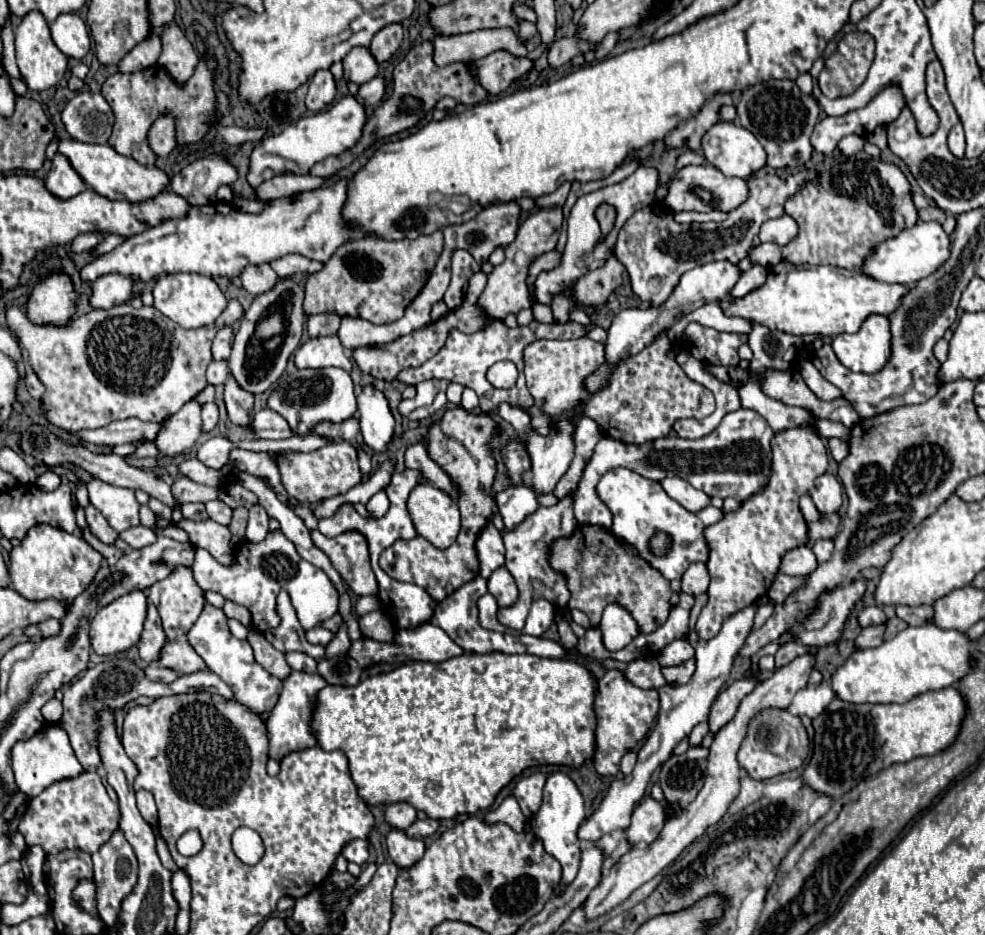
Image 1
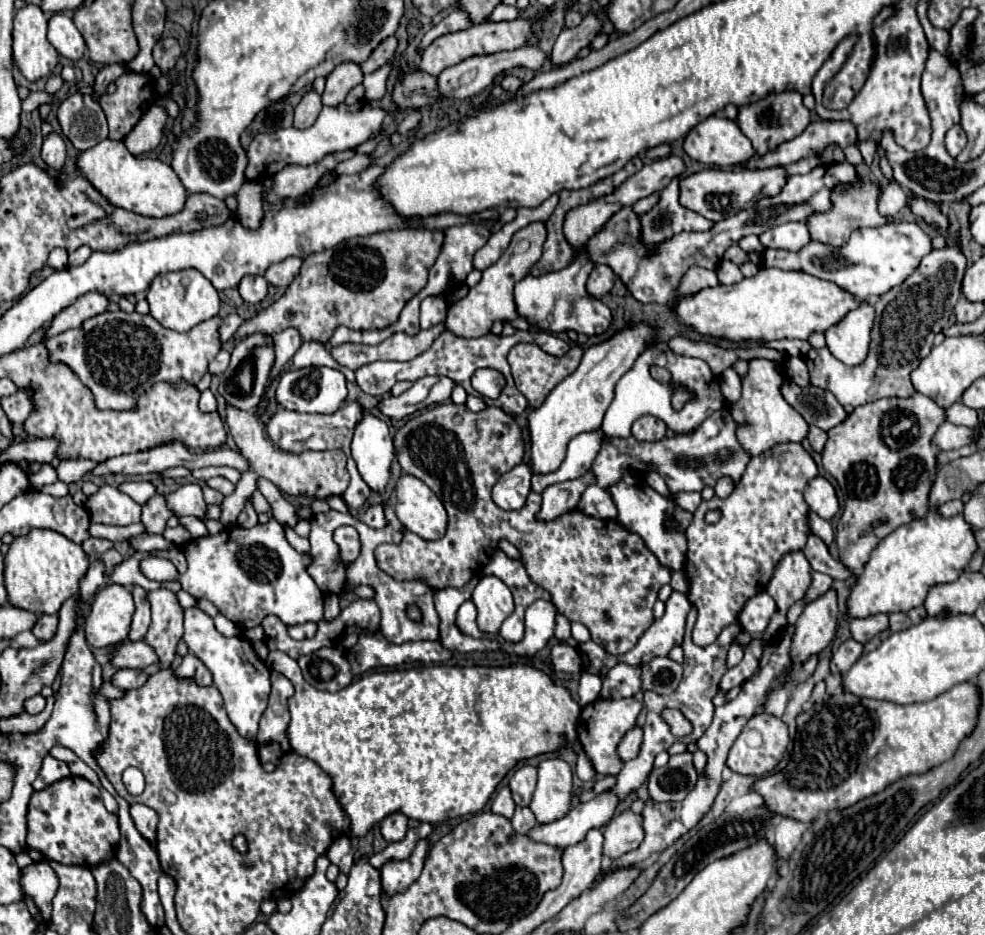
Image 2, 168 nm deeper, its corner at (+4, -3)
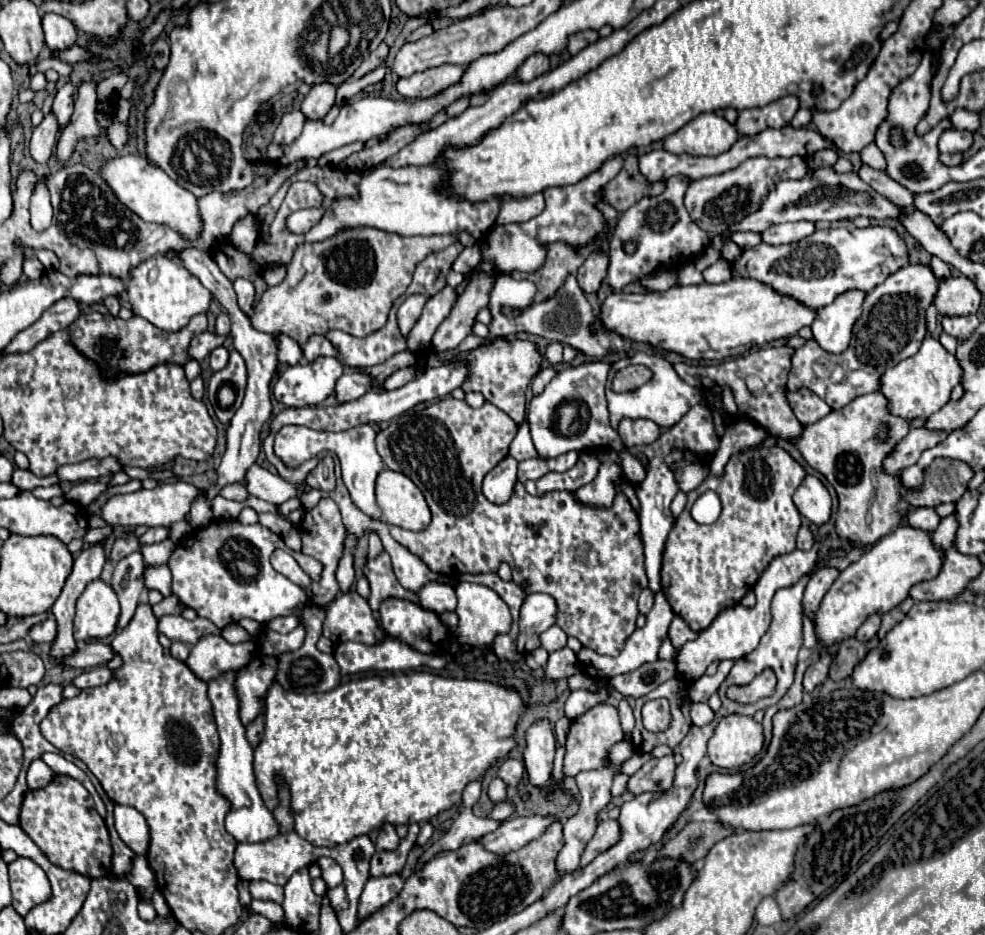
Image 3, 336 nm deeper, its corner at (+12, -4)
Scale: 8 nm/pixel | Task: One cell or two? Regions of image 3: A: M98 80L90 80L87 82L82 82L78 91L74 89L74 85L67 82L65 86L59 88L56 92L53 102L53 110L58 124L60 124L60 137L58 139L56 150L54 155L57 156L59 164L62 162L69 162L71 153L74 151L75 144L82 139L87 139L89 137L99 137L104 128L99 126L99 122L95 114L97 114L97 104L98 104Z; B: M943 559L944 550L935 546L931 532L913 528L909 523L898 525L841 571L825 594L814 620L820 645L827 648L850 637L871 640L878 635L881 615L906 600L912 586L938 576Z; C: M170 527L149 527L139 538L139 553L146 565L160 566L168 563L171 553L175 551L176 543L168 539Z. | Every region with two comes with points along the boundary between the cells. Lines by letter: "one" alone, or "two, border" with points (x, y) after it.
A: two, border (75, 91), (70, 120), (60, 129)
B: two, border (880, 615), (872, 613), (856, 629), (854, 636)
C: two, border (167, 539), (153, 543), (140, 546)

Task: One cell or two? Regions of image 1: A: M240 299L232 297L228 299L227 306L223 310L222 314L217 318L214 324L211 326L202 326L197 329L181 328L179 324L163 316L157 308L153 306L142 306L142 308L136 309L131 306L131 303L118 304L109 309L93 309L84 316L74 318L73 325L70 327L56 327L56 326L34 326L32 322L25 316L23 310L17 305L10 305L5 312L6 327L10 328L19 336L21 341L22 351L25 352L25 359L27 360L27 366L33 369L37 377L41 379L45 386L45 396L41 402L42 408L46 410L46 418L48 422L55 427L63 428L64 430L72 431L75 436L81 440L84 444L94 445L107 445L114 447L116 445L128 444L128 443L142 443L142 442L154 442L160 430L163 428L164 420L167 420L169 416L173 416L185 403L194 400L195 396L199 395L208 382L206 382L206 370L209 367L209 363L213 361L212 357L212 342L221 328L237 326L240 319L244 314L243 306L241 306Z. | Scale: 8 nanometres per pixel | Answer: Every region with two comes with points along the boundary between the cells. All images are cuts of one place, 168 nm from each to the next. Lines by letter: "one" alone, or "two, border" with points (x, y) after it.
A: two, border (161, 423), (138, 417), (126, 417), (110, 421), (102, 427), (81, 429), (75, 433)

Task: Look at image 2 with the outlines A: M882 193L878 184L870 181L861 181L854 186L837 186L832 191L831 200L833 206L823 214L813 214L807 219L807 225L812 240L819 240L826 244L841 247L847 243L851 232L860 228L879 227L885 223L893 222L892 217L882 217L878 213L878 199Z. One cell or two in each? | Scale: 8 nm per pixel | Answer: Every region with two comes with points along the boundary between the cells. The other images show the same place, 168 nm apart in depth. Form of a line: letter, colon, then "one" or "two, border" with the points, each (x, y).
A: one

